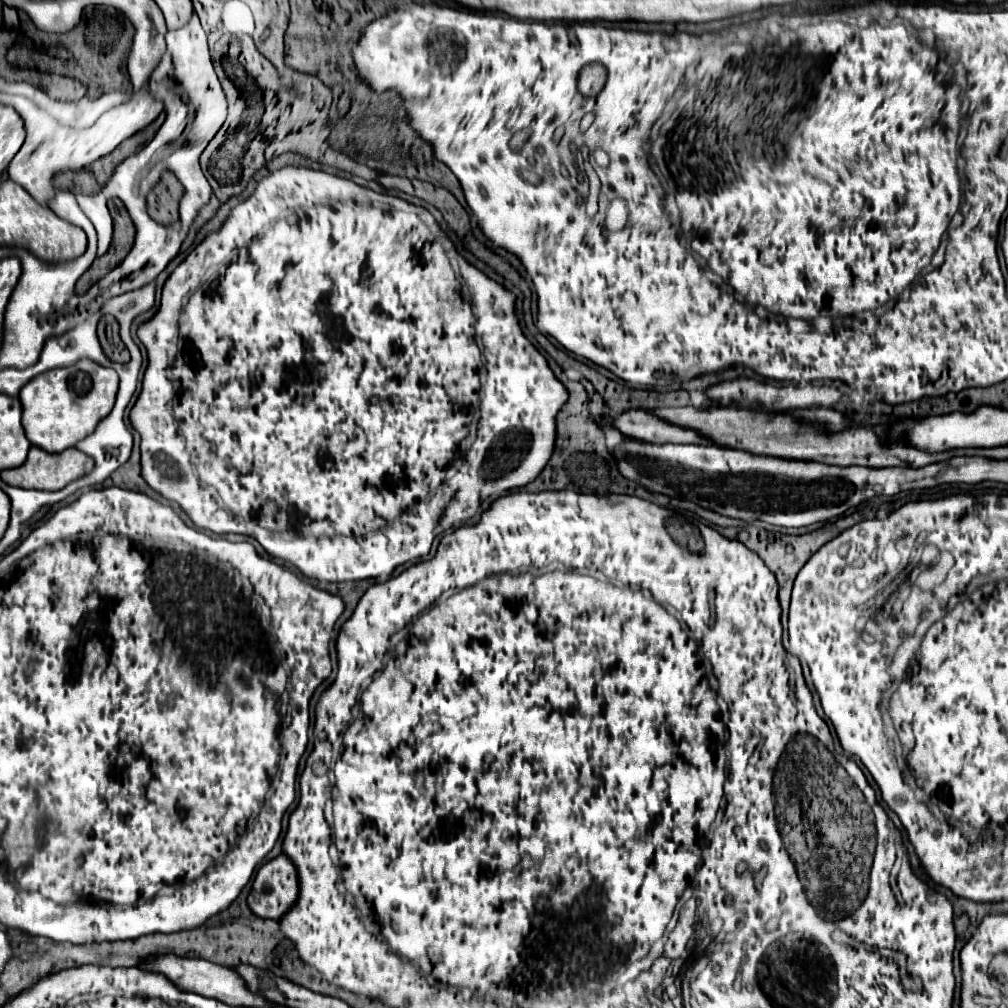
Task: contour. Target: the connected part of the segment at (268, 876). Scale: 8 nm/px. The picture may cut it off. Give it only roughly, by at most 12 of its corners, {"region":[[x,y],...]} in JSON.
{"region":[[286,854],[258,870],[248,906],[280,920],[296,904],[298,870]]}

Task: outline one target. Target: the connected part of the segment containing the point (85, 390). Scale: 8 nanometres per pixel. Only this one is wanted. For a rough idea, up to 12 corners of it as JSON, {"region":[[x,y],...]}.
{"region":[[88,358],[22,390],[28,440],[64,452],[114,406],[118,374]]}

